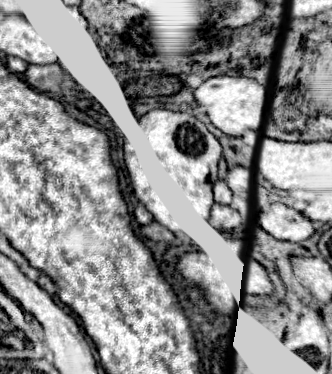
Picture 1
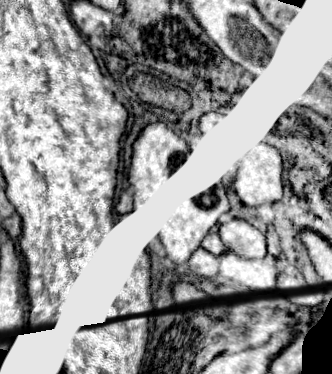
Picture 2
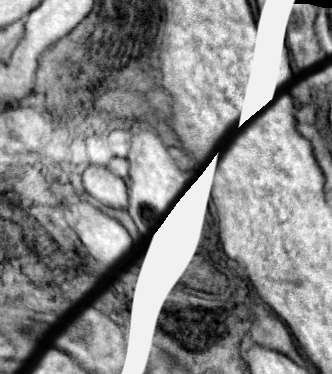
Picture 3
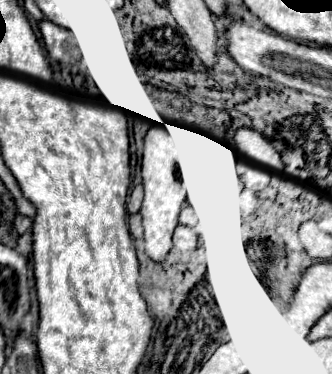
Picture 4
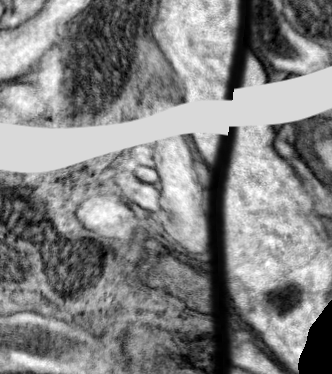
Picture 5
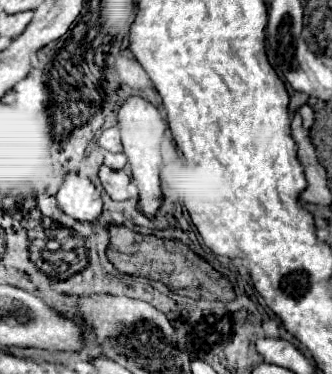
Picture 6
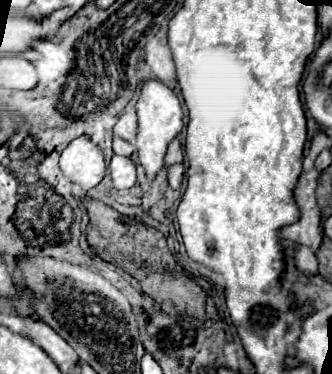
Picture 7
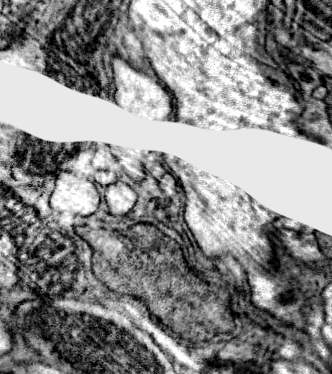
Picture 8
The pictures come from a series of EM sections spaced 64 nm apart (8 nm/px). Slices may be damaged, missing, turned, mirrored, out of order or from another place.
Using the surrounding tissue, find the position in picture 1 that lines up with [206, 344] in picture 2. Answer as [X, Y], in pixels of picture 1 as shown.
[271, 312]

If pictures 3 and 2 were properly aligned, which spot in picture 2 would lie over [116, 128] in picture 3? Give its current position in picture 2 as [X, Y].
[209, 281]

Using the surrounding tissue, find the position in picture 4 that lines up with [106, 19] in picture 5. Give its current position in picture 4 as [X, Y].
[206, 330]

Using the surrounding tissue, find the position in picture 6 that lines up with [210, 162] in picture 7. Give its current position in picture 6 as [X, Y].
[201, 151]

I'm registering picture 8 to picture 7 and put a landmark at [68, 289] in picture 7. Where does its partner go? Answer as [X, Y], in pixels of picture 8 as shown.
[87, 336]

